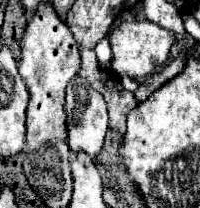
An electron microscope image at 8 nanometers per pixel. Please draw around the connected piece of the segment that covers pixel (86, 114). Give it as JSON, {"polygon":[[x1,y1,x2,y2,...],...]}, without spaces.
{"polygon":[[75,75,67,85,67,143,73,153,85,151,91,157,103,147,107,133,107,105,103,97,87,83,87,79]]}

